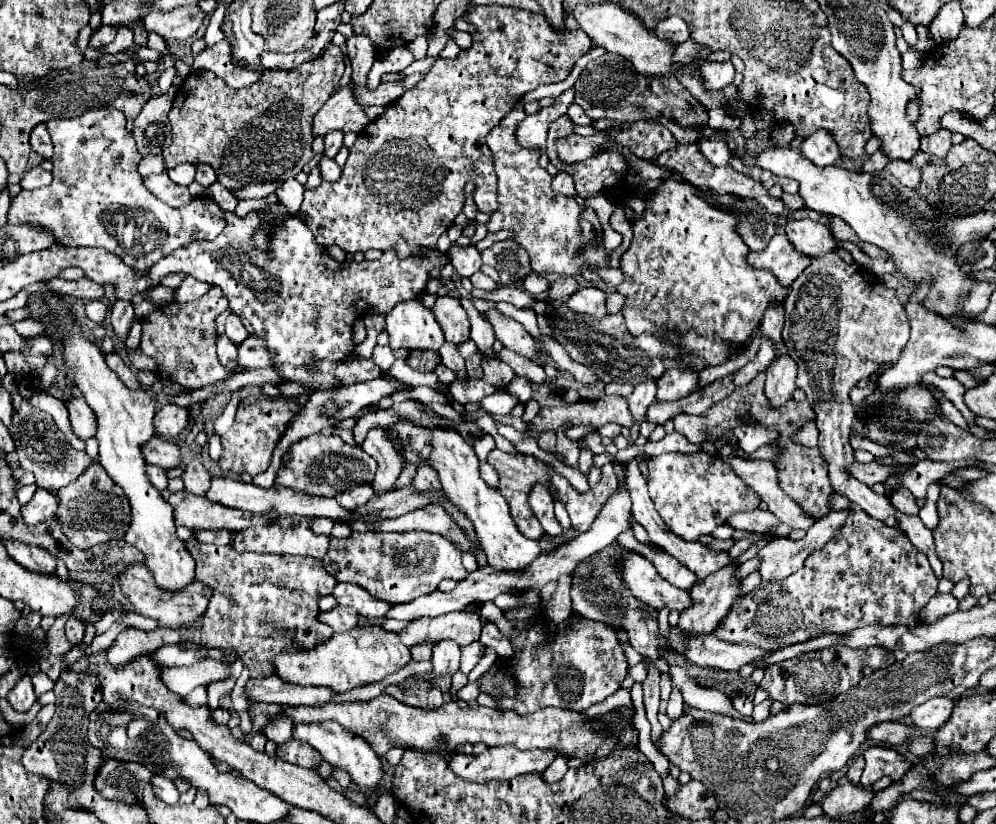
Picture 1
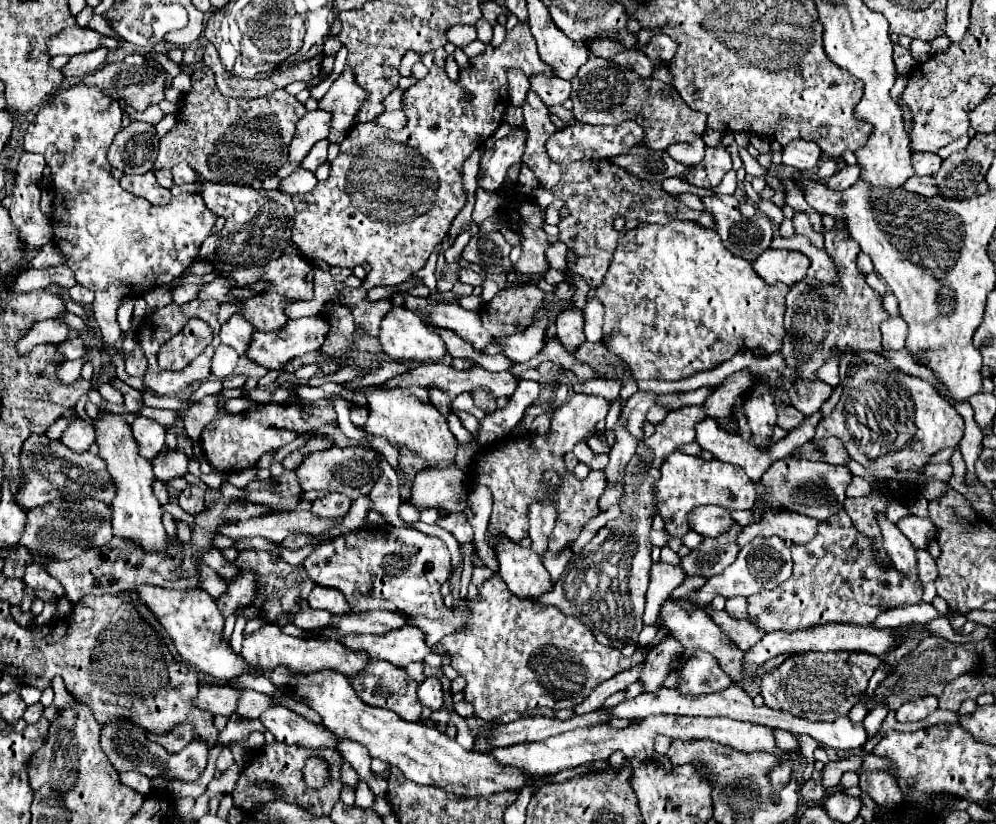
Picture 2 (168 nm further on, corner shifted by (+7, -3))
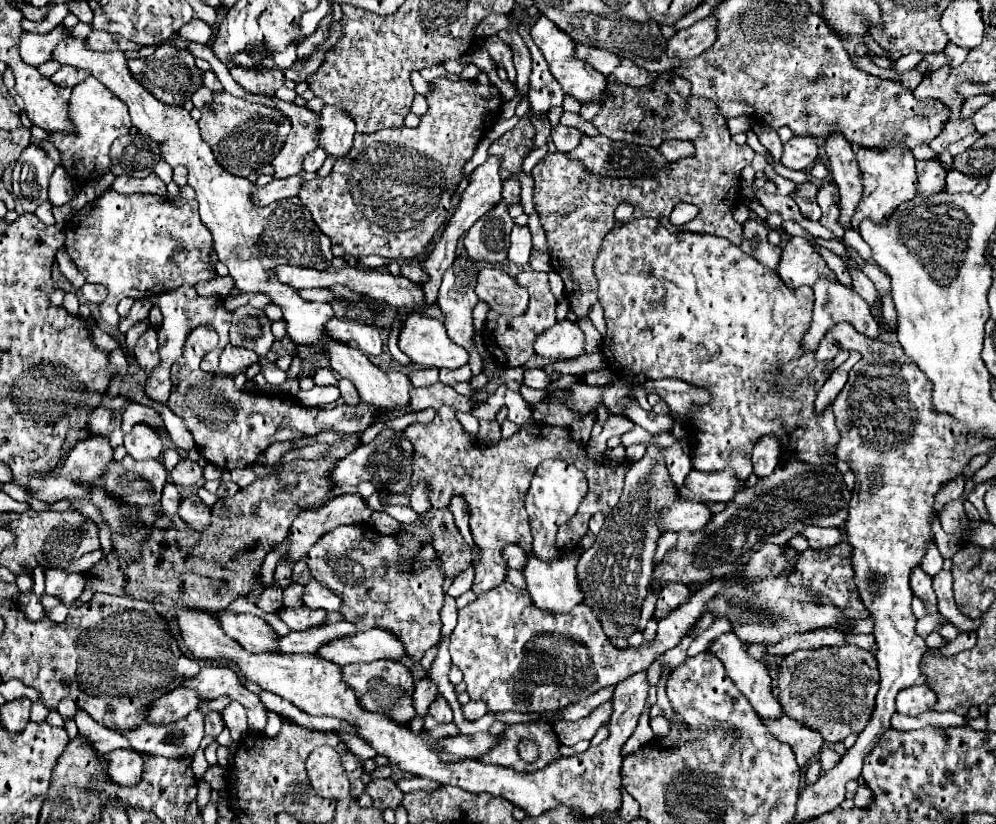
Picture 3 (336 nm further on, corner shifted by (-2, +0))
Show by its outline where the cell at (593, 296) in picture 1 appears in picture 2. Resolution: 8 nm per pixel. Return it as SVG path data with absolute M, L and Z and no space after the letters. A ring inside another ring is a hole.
M576 308L558 312L556 338L560 340L566 352L574 352L584 342L584 314Z

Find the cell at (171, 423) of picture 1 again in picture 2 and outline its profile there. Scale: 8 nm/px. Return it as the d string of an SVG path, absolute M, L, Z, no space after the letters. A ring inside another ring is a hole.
M138 416L134 418L134 422L130 424L132 436L140 446L140 456L146 460L156 458L162 448L164 448L164 438L166 438L166 428L160 426L156 420Z

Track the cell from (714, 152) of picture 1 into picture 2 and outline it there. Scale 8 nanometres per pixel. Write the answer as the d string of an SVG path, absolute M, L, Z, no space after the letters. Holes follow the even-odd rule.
M698 138L698 140L692 140L692 142L684 142L684 144L672 144L668 148L668 154L674 156L674 160L678 160L680 164L698 164L702 162L702 156L704 156L704 140Z

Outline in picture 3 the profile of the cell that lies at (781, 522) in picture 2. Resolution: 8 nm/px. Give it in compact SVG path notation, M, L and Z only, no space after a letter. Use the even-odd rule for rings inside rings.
M817 525L803 527L801 535L809 541L809 545L813 549L829 549L841 541L839 529L825 529L825 527L817 527Z

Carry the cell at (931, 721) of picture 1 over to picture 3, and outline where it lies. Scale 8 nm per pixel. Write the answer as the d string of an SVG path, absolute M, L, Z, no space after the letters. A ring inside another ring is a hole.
M915 683L903 689L897 695L897 713L903 715L921 715L935 705L935 693L921 683Z

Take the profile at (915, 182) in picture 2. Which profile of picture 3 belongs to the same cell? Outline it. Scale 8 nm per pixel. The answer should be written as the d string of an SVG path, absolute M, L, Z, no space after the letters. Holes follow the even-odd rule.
M949 171L947 183L945 183L945 193L967 193L967 191L973 191L973 187L977 183L979 183L977 177L967 177L959 171Z

